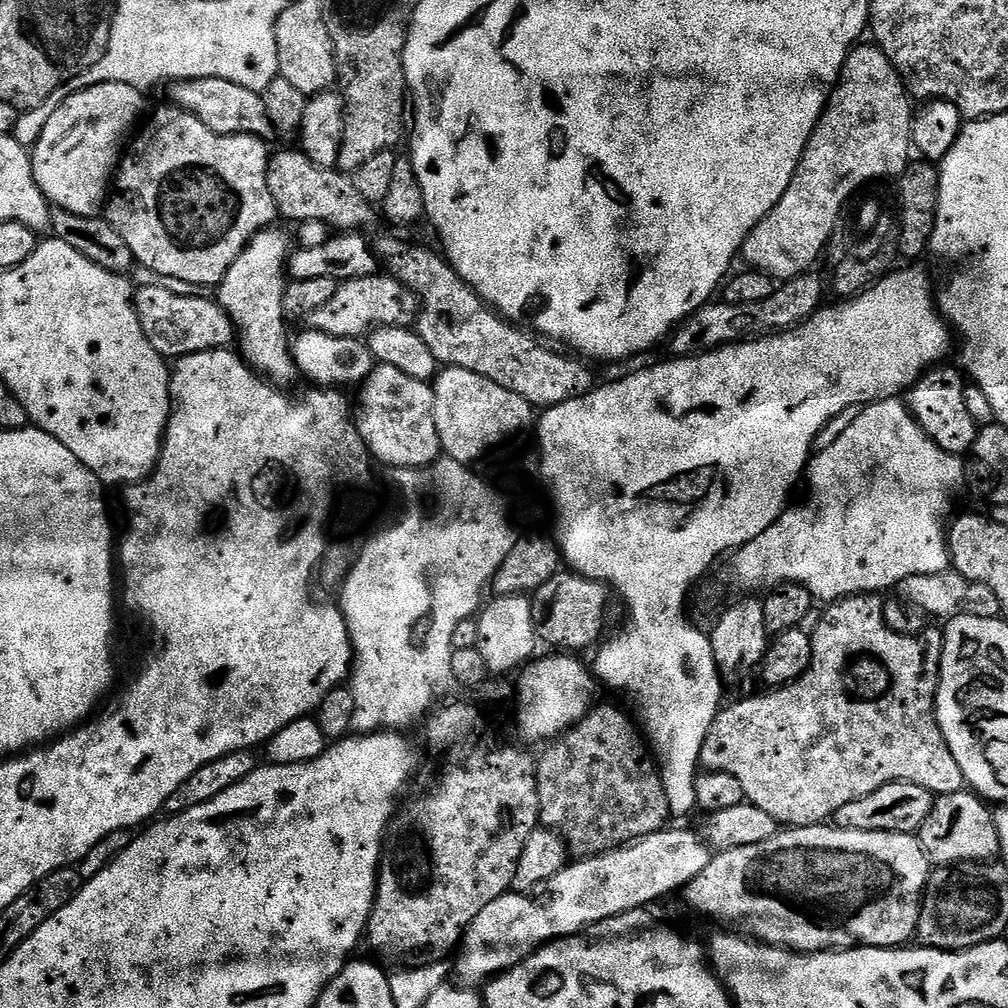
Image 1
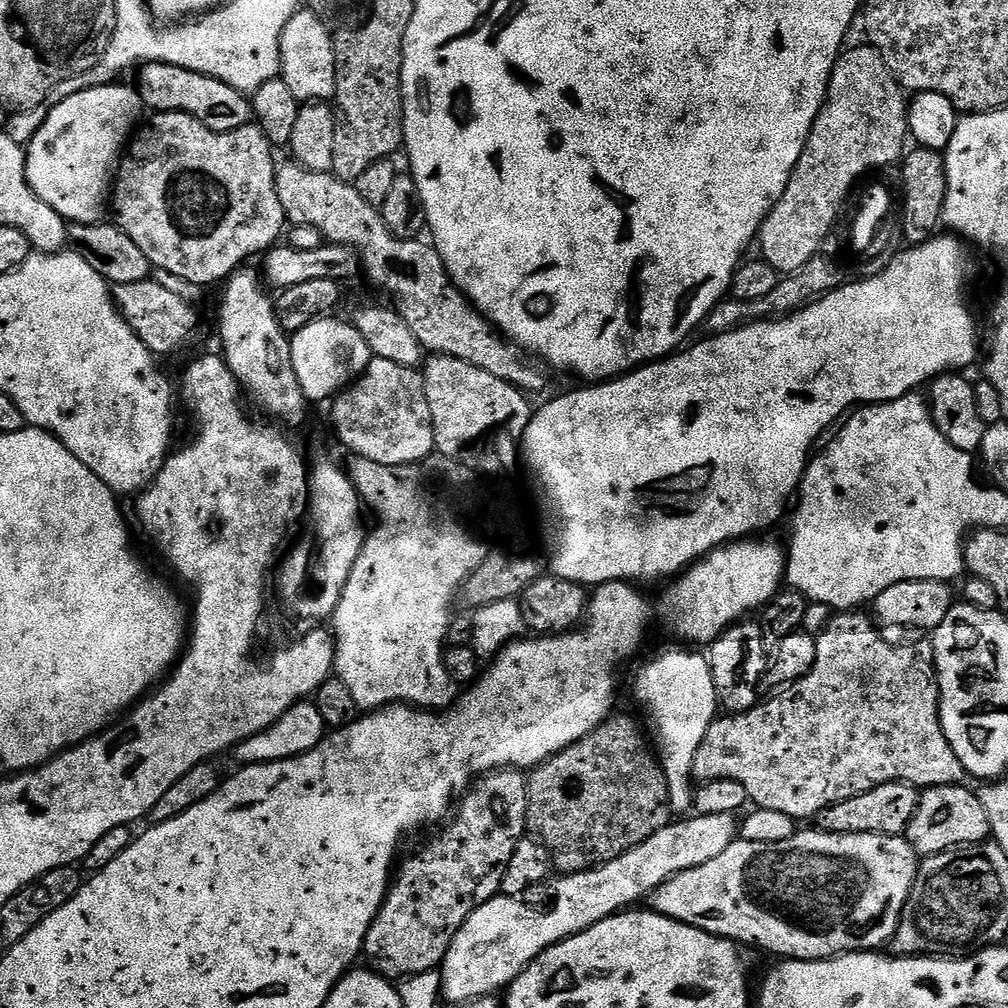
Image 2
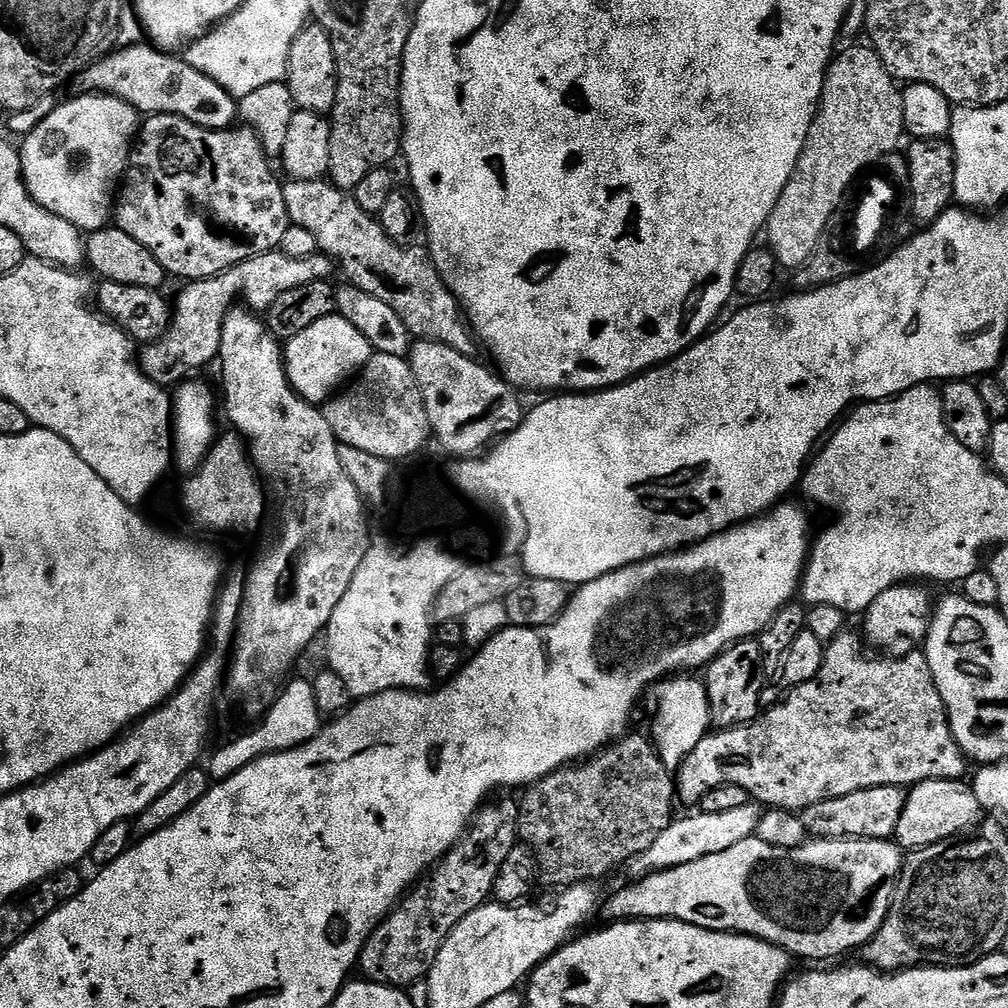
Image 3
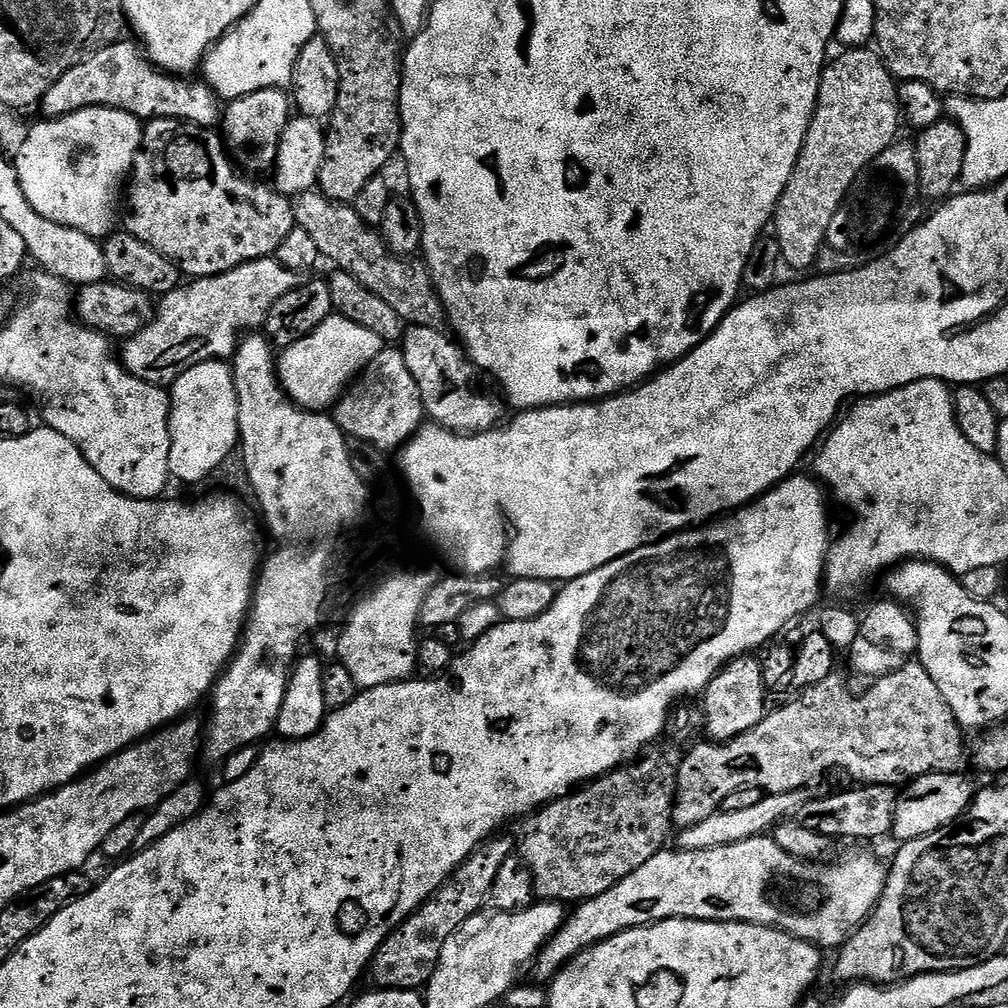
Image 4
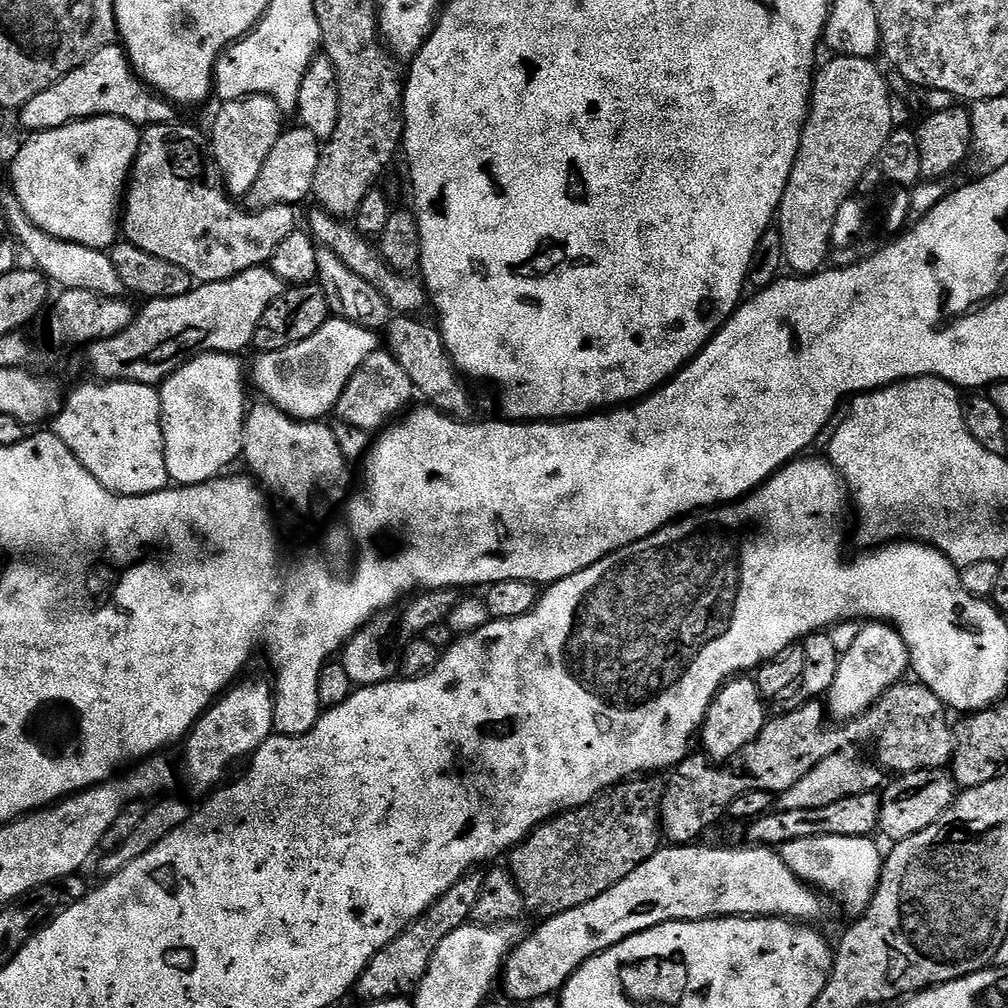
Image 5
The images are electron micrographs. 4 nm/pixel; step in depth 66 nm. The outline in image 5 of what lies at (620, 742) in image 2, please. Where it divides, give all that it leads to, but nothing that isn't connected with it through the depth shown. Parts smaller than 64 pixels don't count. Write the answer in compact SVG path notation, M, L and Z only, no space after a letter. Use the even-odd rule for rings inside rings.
M633 778L623 784L615 784L580 808L561 811L551 820L539 824L510 852L510 871L524 899L525 909L539 918L557 916L598 898L598 894L606 894L610 886L634 874L634 870L638 870L638 866L642 866L642 862L649 860L662 846L660 803L663 797L664 784L661 781Z

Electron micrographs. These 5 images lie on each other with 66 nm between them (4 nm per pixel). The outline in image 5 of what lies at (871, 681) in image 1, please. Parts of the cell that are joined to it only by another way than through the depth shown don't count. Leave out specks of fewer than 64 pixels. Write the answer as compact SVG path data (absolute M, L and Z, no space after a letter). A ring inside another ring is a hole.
M901 682L887 688L880 695L872 707L864 711L862 716L855 720L844 723L830 722L826 715L826 708L820 702L808 702L804 708L796 708L785 716L773 715L764 729L752 742L746 745L738 754L734 754L726 763L721 766L713 762L703 754L689 754L684 761L676 765L672 776L664 784L664 797L660 803L660 831L663 839L672 846L692 846L707 828L712 828L720 819L725 819L730 802L747 792L770 792L779 794L790 790L798 778L806 778L818 762L838 754L841 750L851 749L852 744L865 744L868 748L876 751L874 760L881 769L892 774L903 774L905 772L917 772L923 768L935 768L944 770L952 763L956 738L953 725L948 725L949 713L946 705L927 688L919 682Z

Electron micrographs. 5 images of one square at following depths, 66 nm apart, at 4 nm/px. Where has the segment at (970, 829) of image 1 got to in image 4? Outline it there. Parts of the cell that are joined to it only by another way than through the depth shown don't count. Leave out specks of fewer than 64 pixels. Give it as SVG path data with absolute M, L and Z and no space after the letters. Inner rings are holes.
M931 772L925 776L919 776L916 780L910 780L907 784L903 785L902 791L896 797L896 809L894 810L892 830L890 833L891 839L896 839L896 842L903 842L905 840L913 840L914 838L922 838L926 834L934 834L934 830L942 830L948 824L954 824L965 812L968 811L968 807L972 804L972 797L974 795L974 787L970 781L964 777L964 774L960 772Z

